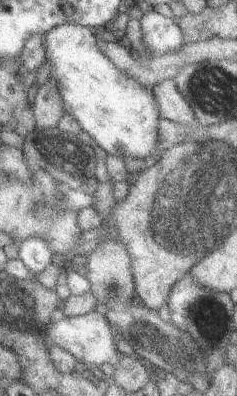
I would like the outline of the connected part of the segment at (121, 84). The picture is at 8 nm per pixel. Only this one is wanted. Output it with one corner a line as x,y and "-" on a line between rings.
62,24
49,29
43,35
43,59
49,64
47,81
55,85
61,107
65,114
71,115
79,128
97,144
106,154
143,159
147,157
157,143
157,119
160,119
153,95
150,90
141,87
137,81
129,79
125,73
115,69
97,49
97,38
93,29
79,25

